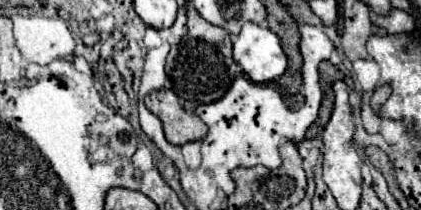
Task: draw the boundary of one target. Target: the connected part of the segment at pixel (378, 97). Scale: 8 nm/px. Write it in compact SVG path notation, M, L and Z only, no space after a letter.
M389 84L379 86L379 88L373 92L373 96L371 96L371 108L373 108L373 112L379 112L379 108L387 102L389 96L391 96L391 86L389 86Z

